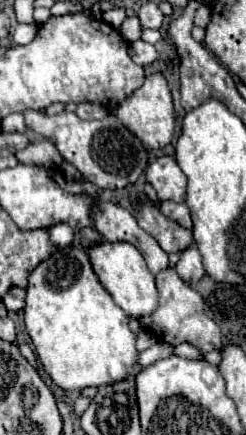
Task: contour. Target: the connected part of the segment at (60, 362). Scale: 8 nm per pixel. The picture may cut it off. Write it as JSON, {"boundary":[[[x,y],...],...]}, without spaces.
{"boundary":[[[65,248],[51,254],[43,260],[31,274],[25,298],[25,326],[33,340],[35,352],[43,370],[51,376],[51,380],[63,390],[83,390],[87,386],[103,386],[119,382],[127,376],[127,372],[137,362],[135,336],[129,330],[127,314],[113,302],[111,294],[103,288],[93,266],[89,262],[89,254],[83,248]]]}

